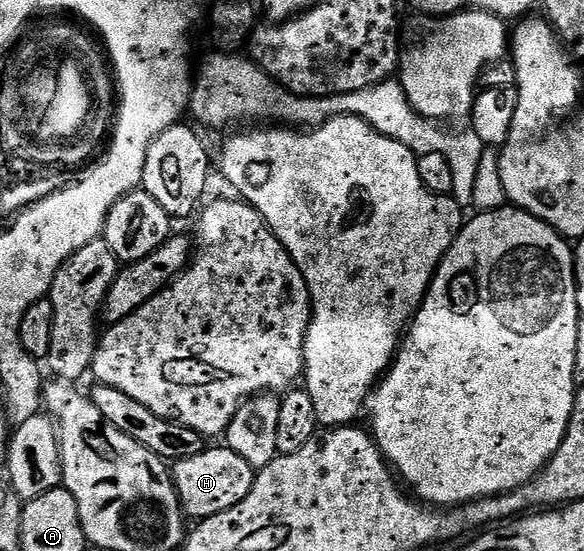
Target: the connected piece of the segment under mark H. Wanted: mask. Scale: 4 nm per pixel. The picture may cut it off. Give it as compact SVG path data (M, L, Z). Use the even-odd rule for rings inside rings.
M225 445L219 447L208 446L196 455L182 456L174 464L173 478L175 488L179 494L179 503L188 516L195 521L202 521L210 515L221 513L225 509L233 509L253 489L257 471L237 453L231 451Z

